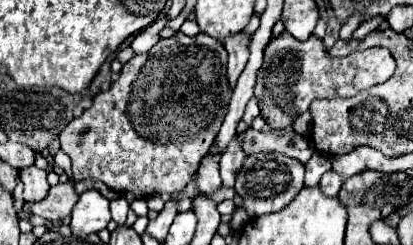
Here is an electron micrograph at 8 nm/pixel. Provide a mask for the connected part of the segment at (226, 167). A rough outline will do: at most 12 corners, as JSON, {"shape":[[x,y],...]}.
{"shape":[[231,141],[221,155],[219,169],[227,188],[233,188],[235,177],[247,155]]}

